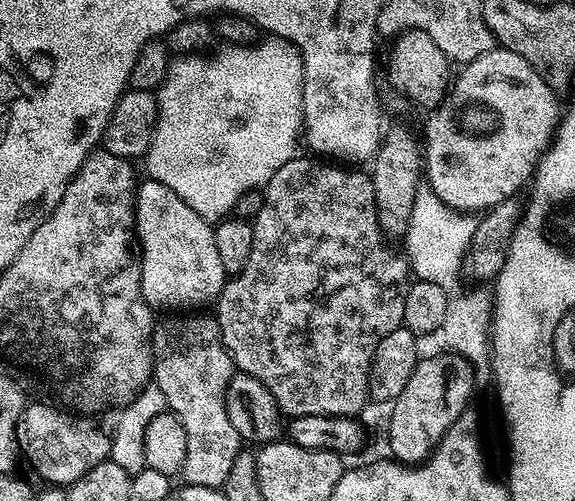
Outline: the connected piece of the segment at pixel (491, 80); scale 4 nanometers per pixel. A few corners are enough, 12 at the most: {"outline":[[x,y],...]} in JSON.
{"outline":[[493,46],[422,132],[426,184],[480,214],[532,179],[556,96]]}

